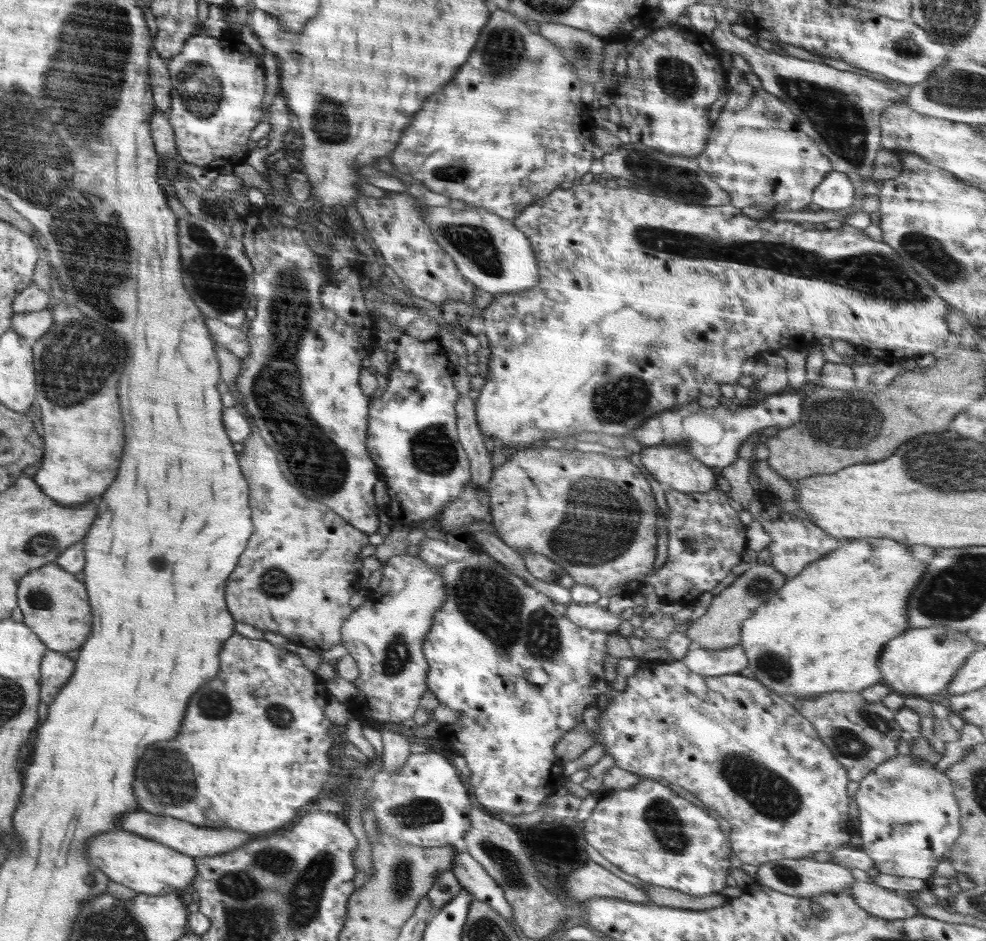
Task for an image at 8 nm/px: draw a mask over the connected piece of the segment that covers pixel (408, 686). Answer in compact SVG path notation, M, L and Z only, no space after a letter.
M408 554L392 556L392 558L383 562L380 586L376 588L376 590L368 590L368 599L366 602L359 607L354 608L352 614L350 614L344 623L342 623L342 646L348 650L348 655L352 656L352 658L356 660L358 670L360 670L358 677L354 679L353 683L354 686L356 686L356 690L358 690L358 694L360 694L360 692L364 694L364 698L362 698L362 700L360 700L360 698L351 697L347 705L352 711L352 716L354 716L356 720L359 720L362 725L371 726L373 723L385 722L400 723L402 720L413 718L414 712L418 710L418 706L420 706L420 699L426 694L426 691L428 691L428 686L426 684L428 662L424 656L424 652L422 652L422 645L424 644L424 639L426 639L428 631L430 631L430 625L432 625L432 617L434 617L434 613L436 613L436 611L442 607L442 603L445 602L443 583L444 578L440 576L440 572L436 572L432 566L428 566L426 562L422 562L422 560L420 560L420 556L410 556Z

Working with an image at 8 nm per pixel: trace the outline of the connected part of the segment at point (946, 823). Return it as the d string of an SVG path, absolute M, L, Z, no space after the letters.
M898 753L894 758L878 764L859 783L859 789L852 797L859 808L860 825L856 827L856 831L862 838L860 847L874 860L874 867L885 875L922 878L930 881L944 853L951 850L954 841L962 833L960 810L953 794L950 778L936 769L935 764L918 760L911 754Z

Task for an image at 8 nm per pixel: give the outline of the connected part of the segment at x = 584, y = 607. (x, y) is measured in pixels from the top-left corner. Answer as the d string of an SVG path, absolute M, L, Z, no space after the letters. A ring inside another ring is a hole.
M570 603L567 605L565 616L570 622L590 630L614 633L624 621L620 616L614 616L608 609L597 603Z

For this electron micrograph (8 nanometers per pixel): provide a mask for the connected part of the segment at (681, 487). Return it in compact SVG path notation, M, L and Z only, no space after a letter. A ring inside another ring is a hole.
M684 446L644 447L642 466L666 489L682 493L708 493L717 488L717 478L710 467L695 460Z

